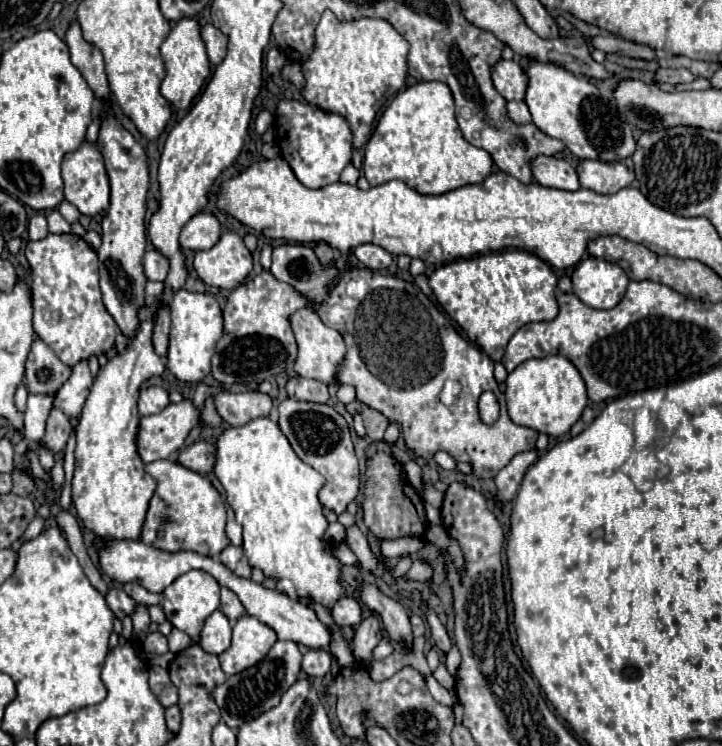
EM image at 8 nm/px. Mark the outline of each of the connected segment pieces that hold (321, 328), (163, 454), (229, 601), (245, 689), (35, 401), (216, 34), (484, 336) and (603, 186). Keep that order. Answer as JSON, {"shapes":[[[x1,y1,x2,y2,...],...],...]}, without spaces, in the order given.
{"shapes":[[[303,308,303,310,297,310,293,316,291,316,291,326,293,326,293,332,295,332,295,338,297,338,297,346,299,346,299,356,295,360,295,372,299,376,305,376,305,378,313,378,313,380,319,380,327,386,335,384,337,382,337,368,339,364,343,362,345,358,345,342,341,338,341,334,329,326,325,326,321,322,321,318,317,316,317,312,313,312,311,308]],[[207,398,201,410,191,400,181,400,179,404,169,404,159,414,143,416,141,418,141,428,139,428,139,434,137,434,137,450,139,450,141,460,145,464,149,464,149,462,159,460,159,458,171,458,183,446,191,428,197,426,199,422,203,422,203,426,211,426,211,428,221,426,223,420,215,410,215,400,213,398]],[[225,586,221,588,221,606,219,606,219,610,231,620,231,624,235,624,245,614,245,608,243,608,239,596]],[[275,642,275,646,269,650,269,654,255,666,243,670,241,674,229,676,223,684,219,684,213,690,213,698,217,706,221,708,221,716,225,724,233,730,241,728,245,722,251,722,259,718,263,712,275,708,281,700,281,696,297,682,301,672,301,650,295,642]],[[29,394,25,410,25,442,39,442,45,436,45,422,53,408,53,396,47,394]],[[205,24,201,28,201,36,207,46,207,56,209,56,211,64,215,64,215,66,221,64,221,60,227,54,227,36,219,28,215,28,213,24]],[[525,250,489,252,469,260,455,260,429,276,429,286,441,308,463,328,493,362,505,354,505,344,517,328,529,322,553,320,557,308,557,276,541,258]],[[581,160,577,166,577,176,583,188,599,194,613,194,629,186,635,178,623,162,607,164,601,160]]]}

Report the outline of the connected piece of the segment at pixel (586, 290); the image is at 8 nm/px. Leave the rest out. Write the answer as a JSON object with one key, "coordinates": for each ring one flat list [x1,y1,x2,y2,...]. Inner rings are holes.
{"coordinates":[[587,258,581,260,573,274,573,294,595,310,615,308,625,294,629,278,625,270,613,262,603,258]]}

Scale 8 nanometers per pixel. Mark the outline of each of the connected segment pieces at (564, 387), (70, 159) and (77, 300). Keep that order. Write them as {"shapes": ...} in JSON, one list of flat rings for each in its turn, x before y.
{"shapes":[[[545,356,531,358,521,362,505,380,505,400,509,416,515,424,533,428,547,436,563,436,571,426,581,418,581,412,587,404,587,390,581,374,563,356]],[[83,142,75,152,67,154,61,166,61,176,63,176,63,194,65,200,77,206,77,210,85,216,95,216,101,214,103,210,109,208,109,178,103,166,103,156,97,148,97,144]],[[49,234,43,240,29,242,25,256,31,266,31,304,35,334,57,354,57,358,73,366,91,354,109,352,115,344,117,324,105,310,99,290,99,260,95,250,75,234]]]}

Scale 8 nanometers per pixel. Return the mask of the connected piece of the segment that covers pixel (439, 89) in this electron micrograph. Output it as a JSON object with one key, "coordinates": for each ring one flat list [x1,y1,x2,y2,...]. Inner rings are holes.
{"coordinates":[[419,82,399,92,379,118,373,136,365,146,365,158,363,158,363,174,371,186,379,186,397,178,403,180,409,188,417,190,419,194,445,194,467,184,479,184,491,174,491,168,493,160,489,152,471,146,463,138,461,128,455,120,453,94,449,92,449,86,443,82]]}

